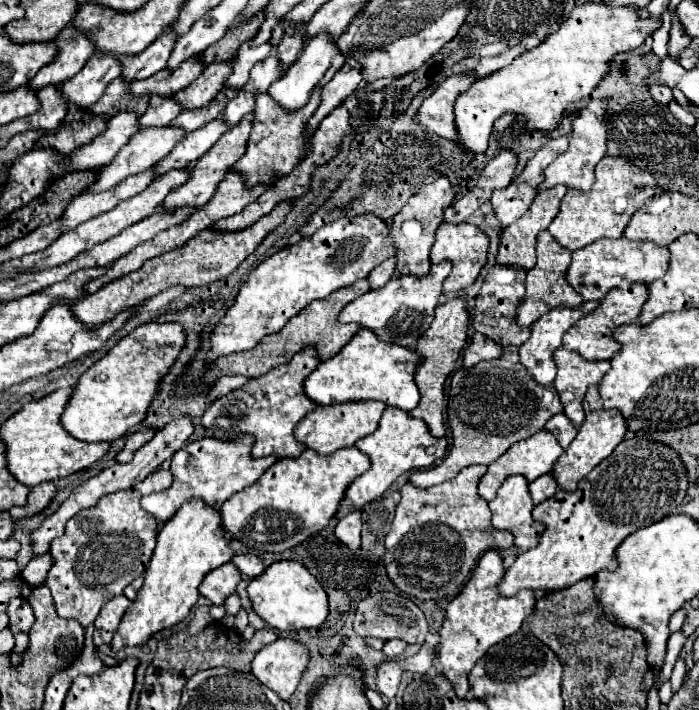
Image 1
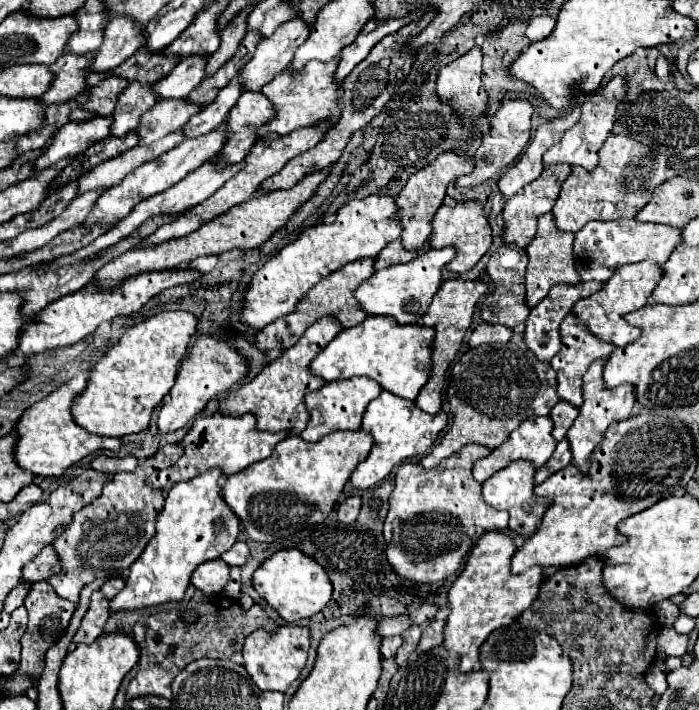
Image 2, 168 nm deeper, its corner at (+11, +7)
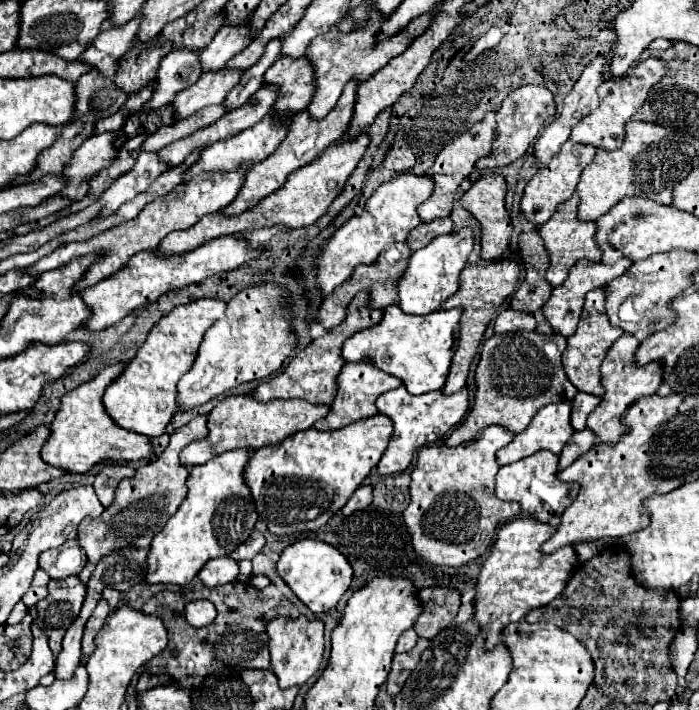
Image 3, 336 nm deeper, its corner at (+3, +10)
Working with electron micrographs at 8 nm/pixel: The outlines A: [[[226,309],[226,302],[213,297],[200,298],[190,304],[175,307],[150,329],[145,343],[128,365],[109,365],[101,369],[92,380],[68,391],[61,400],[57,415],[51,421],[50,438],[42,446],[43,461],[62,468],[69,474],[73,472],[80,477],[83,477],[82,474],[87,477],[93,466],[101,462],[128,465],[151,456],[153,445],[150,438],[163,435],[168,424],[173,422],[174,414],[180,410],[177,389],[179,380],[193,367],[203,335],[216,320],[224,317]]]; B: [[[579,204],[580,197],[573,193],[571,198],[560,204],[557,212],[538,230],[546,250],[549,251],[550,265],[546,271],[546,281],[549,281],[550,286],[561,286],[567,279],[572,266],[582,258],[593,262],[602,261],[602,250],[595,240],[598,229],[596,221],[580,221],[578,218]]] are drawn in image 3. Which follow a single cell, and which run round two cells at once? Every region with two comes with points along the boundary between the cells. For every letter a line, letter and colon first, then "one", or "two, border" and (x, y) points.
A: two, border (126, 365), (104, 391), (102, 404), (104, 410), (122, 428), (142, 433), (149, 439)
B: one

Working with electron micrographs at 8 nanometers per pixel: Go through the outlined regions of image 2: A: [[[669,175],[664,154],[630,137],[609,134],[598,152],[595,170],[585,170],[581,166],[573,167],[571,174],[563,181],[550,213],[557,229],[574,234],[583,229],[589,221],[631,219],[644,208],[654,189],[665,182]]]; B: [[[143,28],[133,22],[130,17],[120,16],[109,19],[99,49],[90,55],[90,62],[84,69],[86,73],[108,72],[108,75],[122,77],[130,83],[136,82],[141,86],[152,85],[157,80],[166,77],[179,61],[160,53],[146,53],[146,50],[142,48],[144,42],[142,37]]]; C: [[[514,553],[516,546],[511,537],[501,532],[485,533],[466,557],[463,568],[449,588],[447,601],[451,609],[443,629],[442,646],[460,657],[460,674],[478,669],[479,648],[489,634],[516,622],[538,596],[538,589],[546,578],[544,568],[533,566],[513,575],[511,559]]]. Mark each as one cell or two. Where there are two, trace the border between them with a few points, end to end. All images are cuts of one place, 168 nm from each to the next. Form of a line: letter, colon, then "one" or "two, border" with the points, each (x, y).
A: one
B: two, border (141, 48), (124, 61), (107, 71)
C: one

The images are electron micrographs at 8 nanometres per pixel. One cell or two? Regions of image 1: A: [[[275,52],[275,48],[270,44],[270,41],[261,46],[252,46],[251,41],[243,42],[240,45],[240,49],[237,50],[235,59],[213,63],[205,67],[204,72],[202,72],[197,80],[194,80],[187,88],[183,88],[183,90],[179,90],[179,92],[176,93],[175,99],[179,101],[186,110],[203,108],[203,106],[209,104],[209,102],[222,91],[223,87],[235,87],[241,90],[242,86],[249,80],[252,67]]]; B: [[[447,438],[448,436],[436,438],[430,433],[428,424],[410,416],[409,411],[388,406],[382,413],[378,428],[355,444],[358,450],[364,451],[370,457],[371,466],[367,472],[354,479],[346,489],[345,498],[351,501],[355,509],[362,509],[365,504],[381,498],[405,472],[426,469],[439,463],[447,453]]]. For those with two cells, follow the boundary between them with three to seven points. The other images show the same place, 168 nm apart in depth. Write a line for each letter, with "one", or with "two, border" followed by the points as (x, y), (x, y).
A: two, border (235, 59), (231, 72), (224, 80), (224, 86)
B: one

